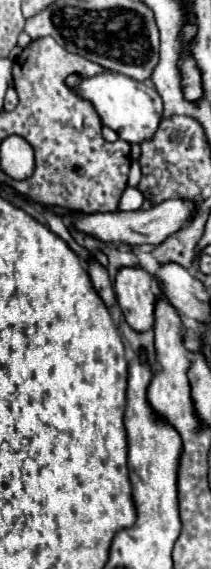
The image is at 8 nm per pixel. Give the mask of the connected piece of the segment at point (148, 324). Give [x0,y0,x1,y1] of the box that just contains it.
[114,267,156,331]

